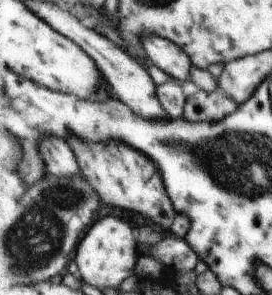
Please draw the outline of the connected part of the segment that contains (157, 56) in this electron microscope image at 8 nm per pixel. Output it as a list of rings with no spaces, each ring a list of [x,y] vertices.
[[[150,35],[150,37],[141,38],[137,43],[144,45],[152,64],[163,69],[172,78],[182,82],[192,81],[192,67],[194,67],[192,59],[188,52],[175,41]]]

